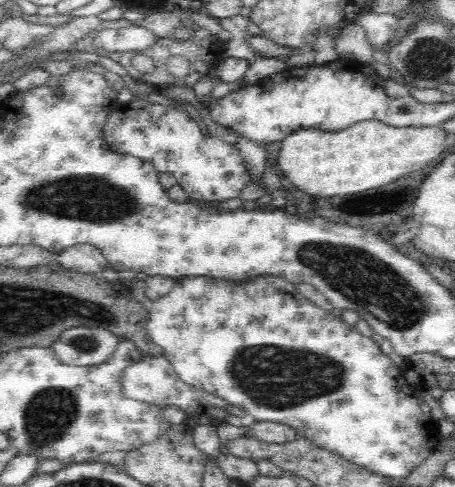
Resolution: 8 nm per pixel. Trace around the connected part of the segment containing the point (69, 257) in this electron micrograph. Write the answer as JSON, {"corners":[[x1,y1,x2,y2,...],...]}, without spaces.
{"corners":[[88,244,73,245,64,249,57,255,56,263,60,263,64,268,70,270,99,275,109,267,101,251]]}

